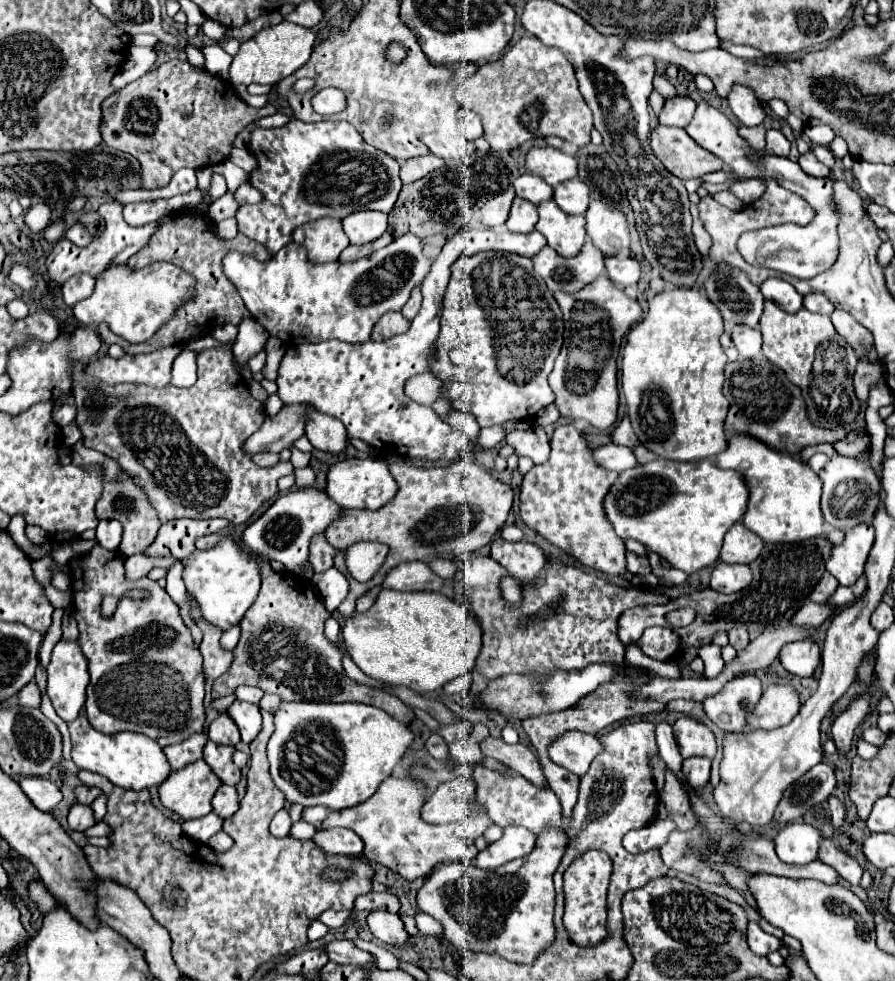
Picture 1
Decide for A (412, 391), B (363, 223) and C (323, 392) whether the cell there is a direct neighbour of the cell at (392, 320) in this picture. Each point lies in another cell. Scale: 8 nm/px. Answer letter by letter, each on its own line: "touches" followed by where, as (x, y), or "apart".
A: apart
B: apart
C: touches (393, 336)

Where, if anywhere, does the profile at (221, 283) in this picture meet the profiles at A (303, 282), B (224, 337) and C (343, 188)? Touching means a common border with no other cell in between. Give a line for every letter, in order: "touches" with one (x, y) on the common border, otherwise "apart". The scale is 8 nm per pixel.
A: touches (232, 283)
B: touches (222, 324)
C: touches (256, 241)

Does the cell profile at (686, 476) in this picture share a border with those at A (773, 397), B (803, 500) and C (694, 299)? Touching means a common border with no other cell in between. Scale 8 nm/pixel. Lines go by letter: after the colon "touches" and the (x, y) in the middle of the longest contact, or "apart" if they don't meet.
A: apart
B: touches (744, 482)
C: touches (684, 461)

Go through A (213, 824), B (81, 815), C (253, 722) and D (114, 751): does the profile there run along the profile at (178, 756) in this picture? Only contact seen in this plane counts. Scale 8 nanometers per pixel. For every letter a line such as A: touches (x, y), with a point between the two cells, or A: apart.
A: apart
B: apart
C: apart
D: touches (167, 759)

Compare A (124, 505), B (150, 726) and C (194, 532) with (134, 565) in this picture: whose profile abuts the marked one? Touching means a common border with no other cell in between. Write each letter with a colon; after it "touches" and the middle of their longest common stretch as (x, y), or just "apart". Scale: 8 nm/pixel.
A: touches (133, 555)
B: touches (125, 574)
C: touches (159, 556)

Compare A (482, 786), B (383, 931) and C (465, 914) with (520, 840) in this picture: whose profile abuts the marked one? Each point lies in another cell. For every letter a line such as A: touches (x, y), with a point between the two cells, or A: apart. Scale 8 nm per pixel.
A: touches (521, 826)
B: apart
C: touches (508, 861)

